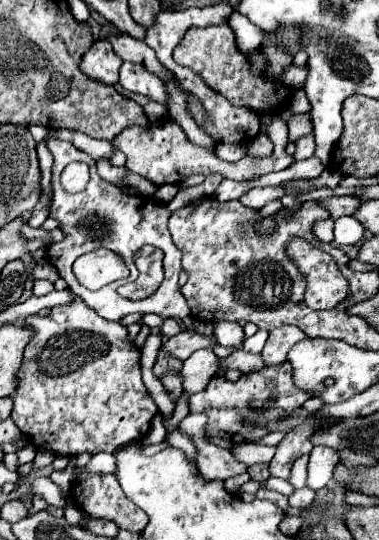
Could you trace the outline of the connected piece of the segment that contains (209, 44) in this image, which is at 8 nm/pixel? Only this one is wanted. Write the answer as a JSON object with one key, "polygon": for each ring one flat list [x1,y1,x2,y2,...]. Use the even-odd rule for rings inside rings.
{"polygon":[[224,21,224,23,208,25,208,27,190,27,186,31,184,39,176,45,174,59,176,59,176,63,190,67,194,73,198,73,206,81,206,85,210,85,216,93,220,93,222,97,232,101,232,105,254,109,258,115,262,115,264,111,268,111,270,115,278,115,278,113,286,111,290,97,292,97,290,89,282,81,284,69,292,65,292,55,282,45,278,45,276,33,264,33,260,51,266,59,266,71,262,75,254,77,250,71,248,57,236,47,234,31,230,29,228,21],[274,95,276,95,276,103,272,103]]}

